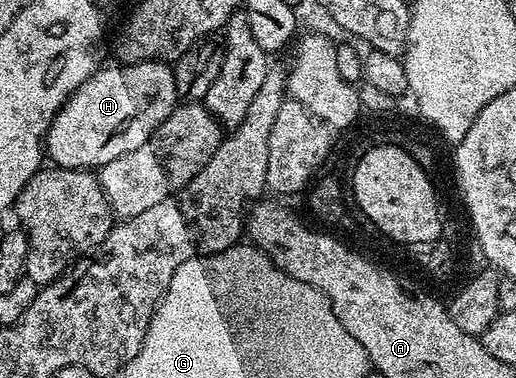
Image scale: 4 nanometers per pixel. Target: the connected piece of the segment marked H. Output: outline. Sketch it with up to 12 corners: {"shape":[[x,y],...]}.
{"shape":[[103,65],[51,120],[55,167],[136,152],[179,105],[173,65]]}

